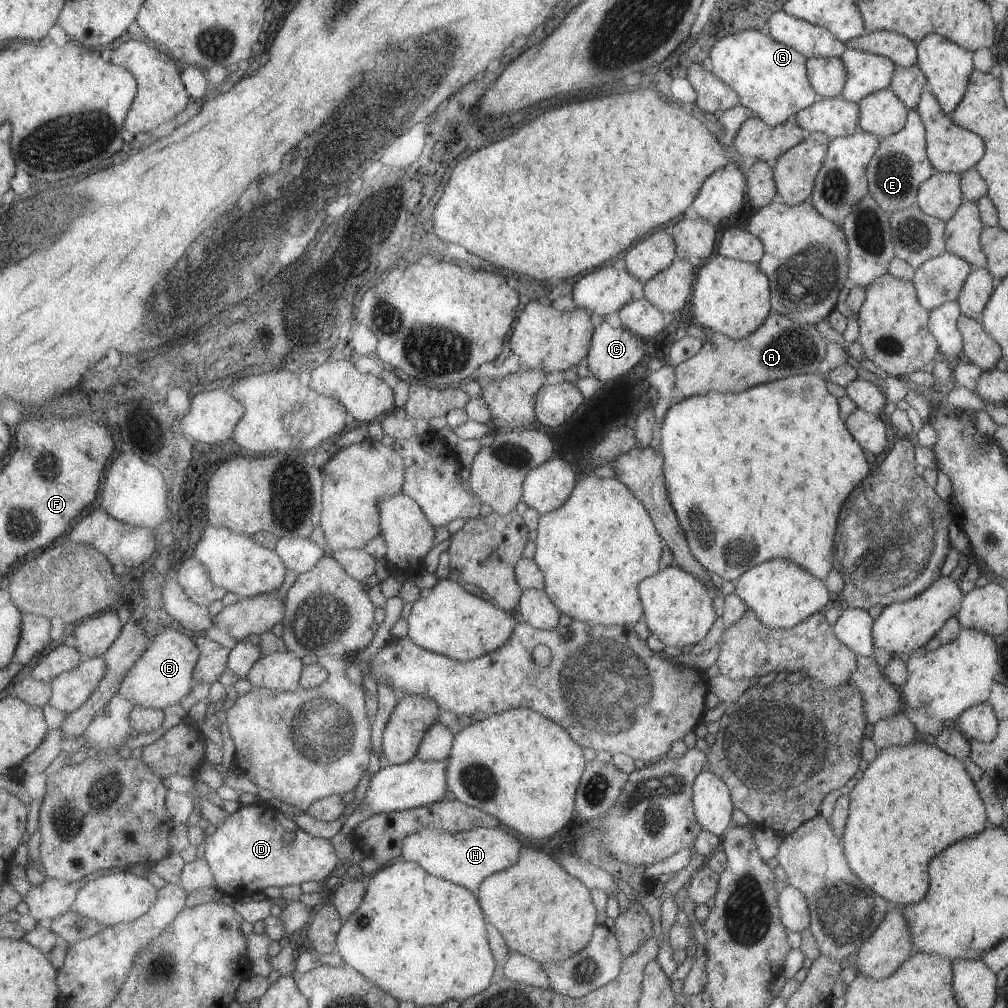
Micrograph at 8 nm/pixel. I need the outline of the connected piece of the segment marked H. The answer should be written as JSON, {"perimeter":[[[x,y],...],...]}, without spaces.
{"perimeter":[[[423,826],[419,832],[405,836],[399,859],[415,862],[432,876],[447,880],[475,893],[487,876],[513,866],[517,862],[520,849],[519,840],[497,827],[444,832],[437,828]]]}

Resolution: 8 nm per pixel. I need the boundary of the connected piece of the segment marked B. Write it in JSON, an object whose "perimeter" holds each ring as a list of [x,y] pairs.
{"perimeter":[[[175,627],[163,628],[152,634],[149,649],[125,676],[119,694],[147,709],[165,710],[167,706],[175,706],[189,695],[195,685],[195,668],[200,654],[195,639]]]}

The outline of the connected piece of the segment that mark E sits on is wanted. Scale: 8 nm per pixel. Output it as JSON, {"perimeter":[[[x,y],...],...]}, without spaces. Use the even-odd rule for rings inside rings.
{"perimeter":[[[909,109],[903,128],[893,135],[879,139],[877,149],[866,166],[868,194],[873,196],[873,199],[877,202],[877,206],[879,206],[883,212],[891,214],[897,210],[903,210],[903,208],[907,208],[907,206],[911,206],[911,204],[916,204],[917,188],[919,188],[919,184],[921,184],[923,180],[927,180],[927,178],[935,172],[926,156],[926,141],[923,124],[917,112],[914,109]]]}

